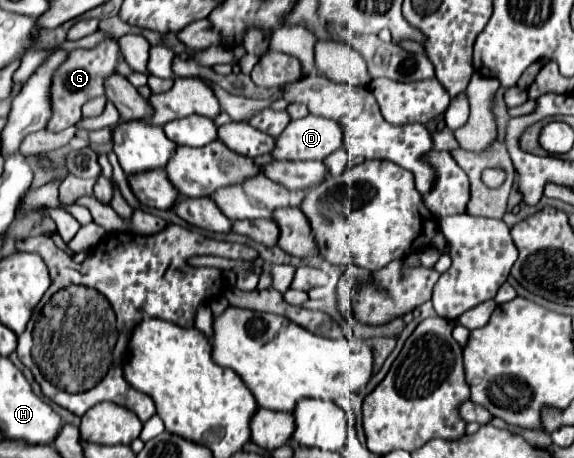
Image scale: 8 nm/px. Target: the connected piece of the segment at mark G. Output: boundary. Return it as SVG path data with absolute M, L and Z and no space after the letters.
M105 40L93 50L73 50L69 58L55 70L51 100L53 100L53 118L47 124L47 130L61 132L69 126L75 126L81 120L81 106L93 98L105 96L105 82L109 76L117 74L119 58L123 58L121 46L117 40Z

